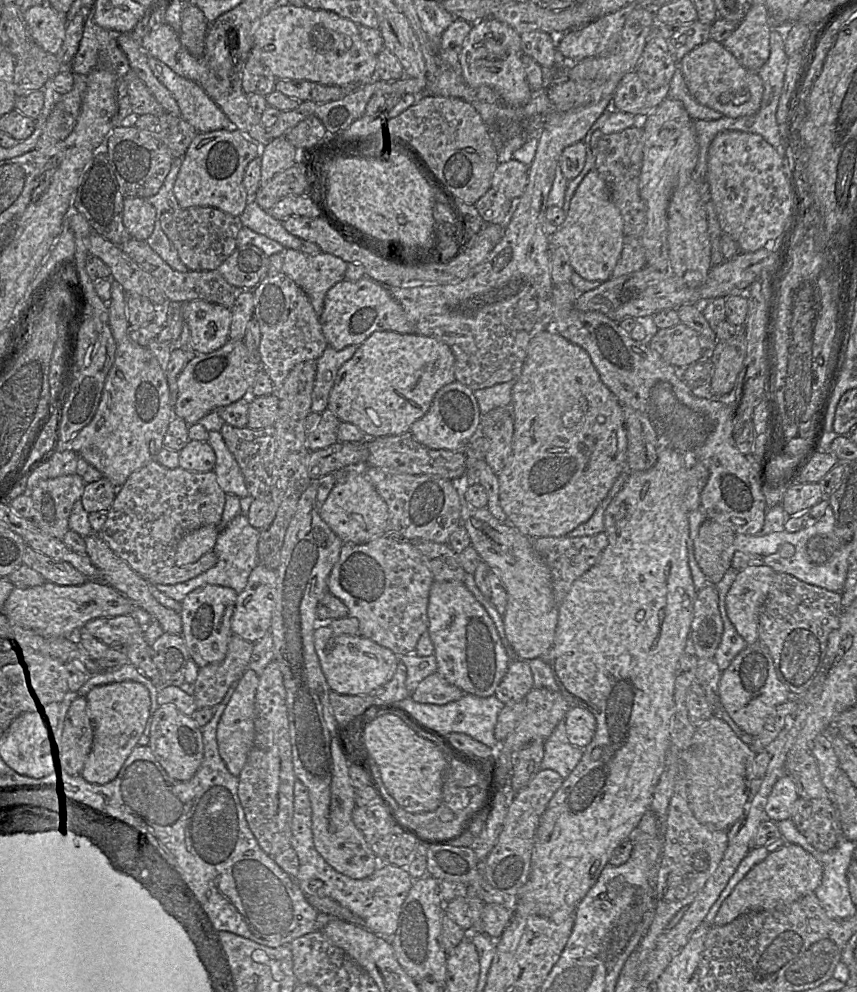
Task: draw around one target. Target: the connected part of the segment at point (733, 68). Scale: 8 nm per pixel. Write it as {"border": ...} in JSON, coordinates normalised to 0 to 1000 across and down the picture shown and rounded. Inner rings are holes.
{"border":[[[826,40],[791,63],[805,95],[817,105],[862,119],[882,114],[890,97],[890,83],[883,73],[873,71],[839,42]]]}

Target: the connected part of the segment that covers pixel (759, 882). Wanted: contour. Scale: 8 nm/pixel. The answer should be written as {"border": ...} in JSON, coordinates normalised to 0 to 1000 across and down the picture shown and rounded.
{"border":[[[930,851],[917,852],[881,872],[855,895],[841,911],[834,926],[834,933],[847,932],[861,923],[880,918],[891,918],[921,911],[951,899],[957,892],[960,874],[944,859]]]}

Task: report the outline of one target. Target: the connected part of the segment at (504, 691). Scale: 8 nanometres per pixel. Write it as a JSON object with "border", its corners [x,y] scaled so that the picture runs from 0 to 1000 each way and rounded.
{"border":[[[602,663],[595,666],[592,677],[581,691],[578,702],[588,711],[613,704],[623,693],[622,680],[615,666]]]}

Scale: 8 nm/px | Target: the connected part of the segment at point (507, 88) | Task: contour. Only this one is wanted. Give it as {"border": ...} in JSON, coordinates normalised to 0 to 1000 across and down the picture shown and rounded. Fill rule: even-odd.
{"border":[[[567,18],[553,23],[544,37],[536,56],[536,72],[547,87],[569,87],[593,106],[611,107],[618,102],[621,91],[614,81],[609,55],[607,35],[593,24]]]}

